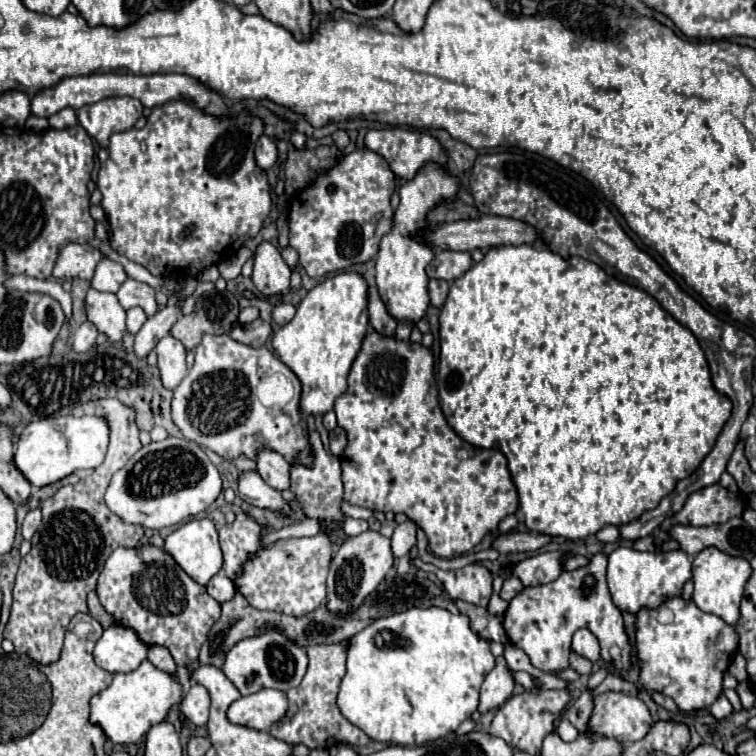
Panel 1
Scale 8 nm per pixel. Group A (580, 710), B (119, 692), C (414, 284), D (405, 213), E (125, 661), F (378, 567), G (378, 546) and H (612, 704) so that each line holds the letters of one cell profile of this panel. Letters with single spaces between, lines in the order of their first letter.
A
B
C D
E
F G
H

